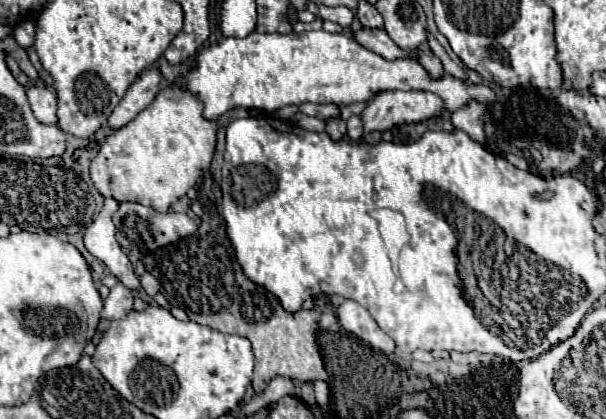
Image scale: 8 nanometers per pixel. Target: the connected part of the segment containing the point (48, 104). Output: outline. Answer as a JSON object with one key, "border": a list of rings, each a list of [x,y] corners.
{"border":[[[26,87],[26,95],[32,107],[32,113],[42,123],[56,123],[56,93],[50,87]]]}

